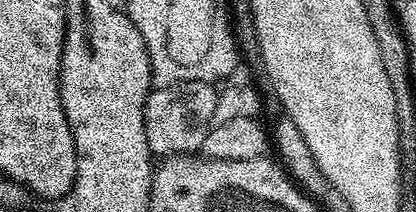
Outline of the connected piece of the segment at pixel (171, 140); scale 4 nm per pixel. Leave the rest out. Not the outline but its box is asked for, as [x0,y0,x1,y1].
[144,81,218,157]

